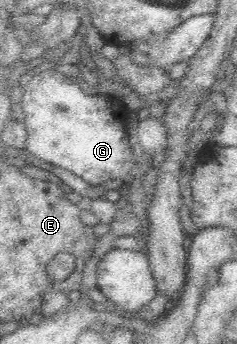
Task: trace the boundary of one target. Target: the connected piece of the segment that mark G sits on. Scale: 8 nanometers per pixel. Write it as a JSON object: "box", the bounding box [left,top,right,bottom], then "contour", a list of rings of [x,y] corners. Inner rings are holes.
{"box":[20,67,137,187],"contour":[[[41,67],[33,72],[33,76],[23,89],[20,103],[28,136],[25,152],[42,163],[62,167],[91,186],[96,187],[112,179],[135,186],[137,163],[130,147],[132,139],[126,135],[127,119],[119,119],[117,115],[121,111],[119,105],[115,107],[107,95],[87,95],[79,83],[52,67]]]}

